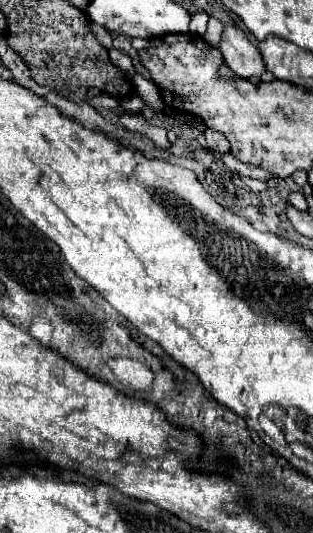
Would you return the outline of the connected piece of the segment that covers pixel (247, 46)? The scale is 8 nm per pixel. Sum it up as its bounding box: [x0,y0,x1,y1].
[219,25,265,79]

